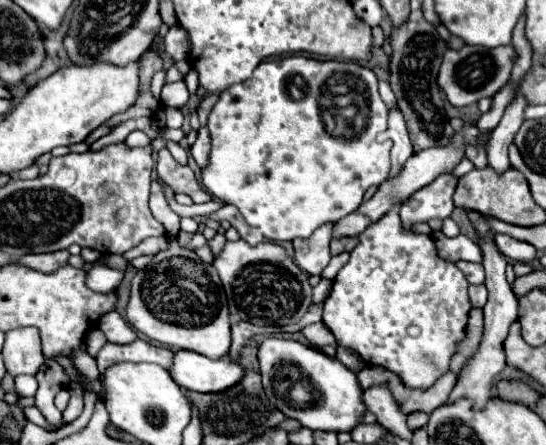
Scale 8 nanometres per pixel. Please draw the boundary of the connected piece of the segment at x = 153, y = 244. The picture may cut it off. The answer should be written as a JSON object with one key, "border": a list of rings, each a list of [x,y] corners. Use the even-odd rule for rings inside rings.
{"border":[[[160,236],[160,238],[148,238],[144,242],[140,242],[138,246],[134,246],[132,250],[128,250],[126,254],[122,254],[128,262],[136,256],[144,256],[144,254],[158,254],[160,250],[164,250],[168,246],[168,238]]]}

